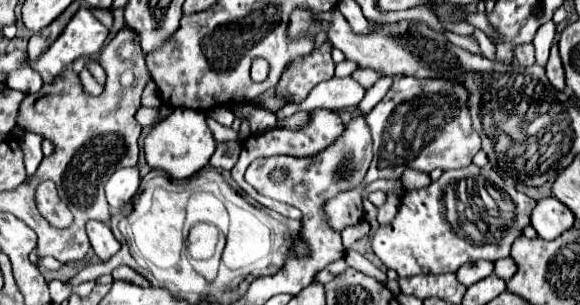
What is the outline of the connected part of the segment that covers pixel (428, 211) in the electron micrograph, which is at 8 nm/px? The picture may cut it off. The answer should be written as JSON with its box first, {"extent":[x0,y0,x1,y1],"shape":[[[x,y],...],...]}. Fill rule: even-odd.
{"extent":[371,165,537,279],"shape":[[[469,165],[467,169],[445,171],[441,175],[441,179],[433,181],[425,189],[409,191],[403,197],[395,219],[387,225],[379,225],[379,229],[371,237],[373,253],[383,261],[383,265],[387,269],[397,271],[397,275],[401,279],[401,277],[413,277],[419,273],[453,273],[463,263],[469,263],[469,261],[479,261],[479,259],[497,261],[497,259],[509,257],[513,241],[517,237],[521,237],[523,229],[529,225],[529,217],[531,217],[531,211],[537,205],[537,201],[527,197],[525,193],[517,191],[515,187],[507,187],[505,193],[515,203],[515,213],[513,213],[513,217],[509,217],[511,223],[489,223],[489,231],[483,233],[481,243],[467,241],[467,239],[459,237],[453,231],[453,227],[449,225],[449,221],[445,219],[445,187],[451,185],[453,181],[459,181],[461,177],[471,179],[477,175],[479,175],[479,167]]]}

